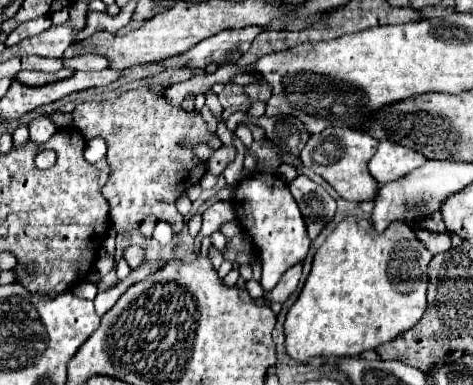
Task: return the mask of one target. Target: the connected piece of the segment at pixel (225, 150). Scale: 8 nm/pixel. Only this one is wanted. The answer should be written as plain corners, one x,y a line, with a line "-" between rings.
222,145
207,161
207,169
213,173
213,175
221,175
223,169
235,159
237,155
237,149
234,146

